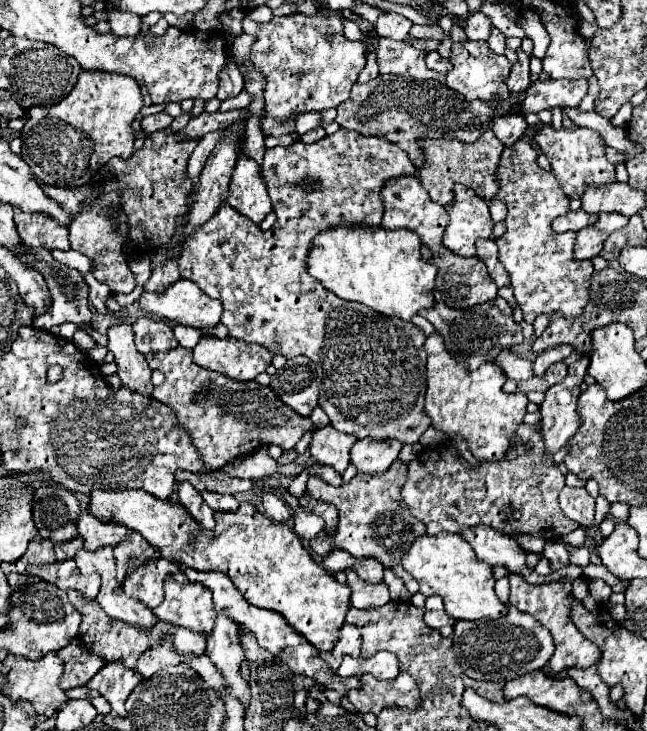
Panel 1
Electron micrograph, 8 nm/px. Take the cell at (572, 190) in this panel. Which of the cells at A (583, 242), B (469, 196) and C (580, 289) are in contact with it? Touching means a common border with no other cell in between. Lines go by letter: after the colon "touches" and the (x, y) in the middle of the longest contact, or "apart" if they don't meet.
A: apart
B: apart
C: touches (560, 184)

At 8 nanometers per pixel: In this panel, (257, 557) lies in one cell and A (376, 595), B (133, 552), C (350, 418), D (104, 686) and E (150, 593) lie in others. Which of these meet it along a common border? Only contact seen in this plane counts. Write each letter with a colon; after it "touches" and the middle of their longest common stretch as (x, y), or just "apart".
A: touches (350, 594)
B: touches (147, 542)
C: apart
D: apart
E: touches (167, 559)

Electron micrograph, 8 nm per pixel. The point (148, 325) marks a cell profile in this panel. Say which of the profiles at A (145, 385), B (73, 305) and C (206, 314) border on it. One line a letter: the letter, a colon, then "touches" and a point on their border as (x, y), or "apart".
A: touches (134, 342)
B: apart
C: touches (166, 320)

